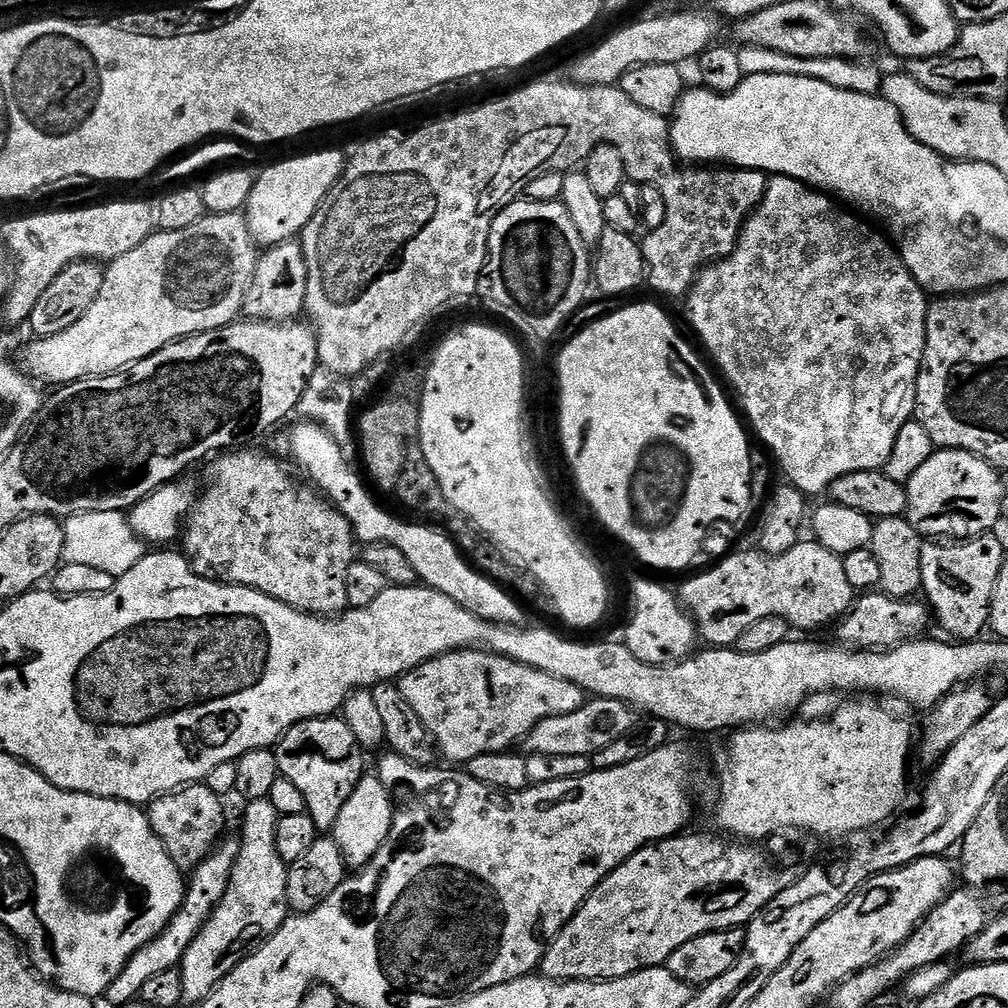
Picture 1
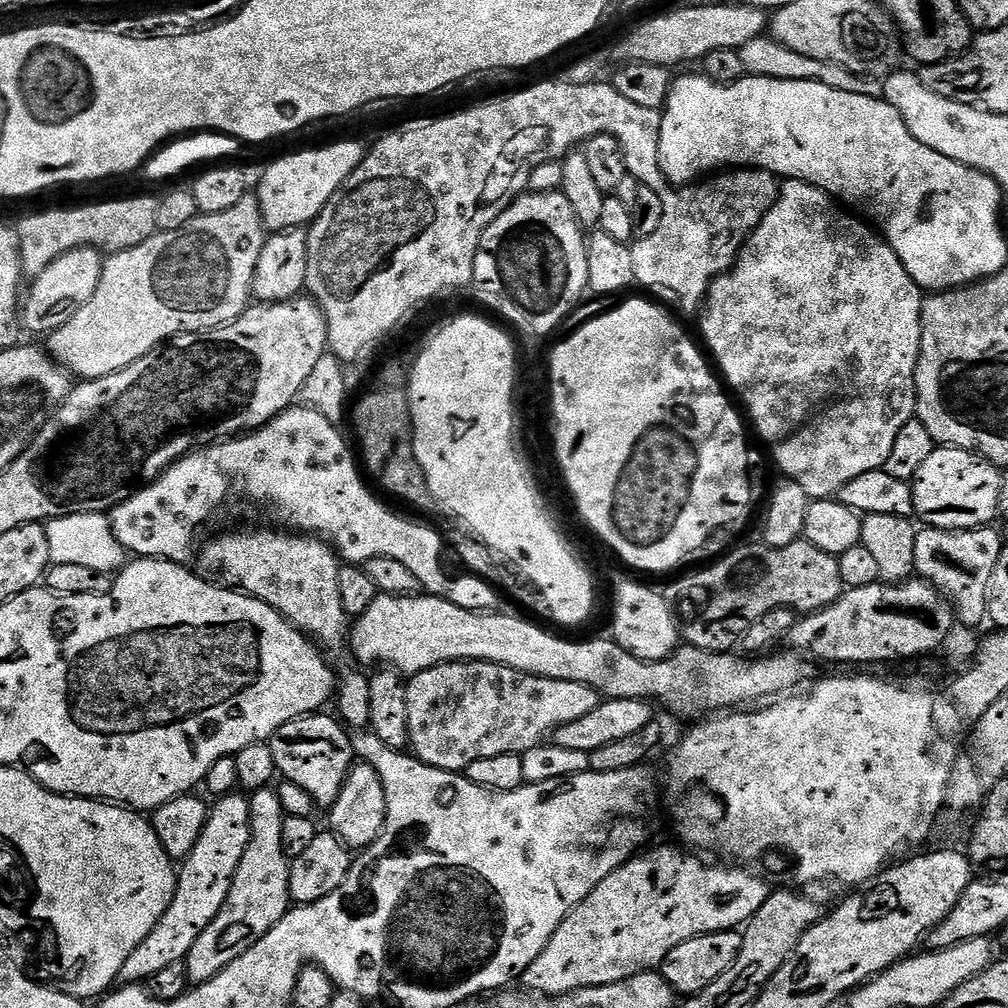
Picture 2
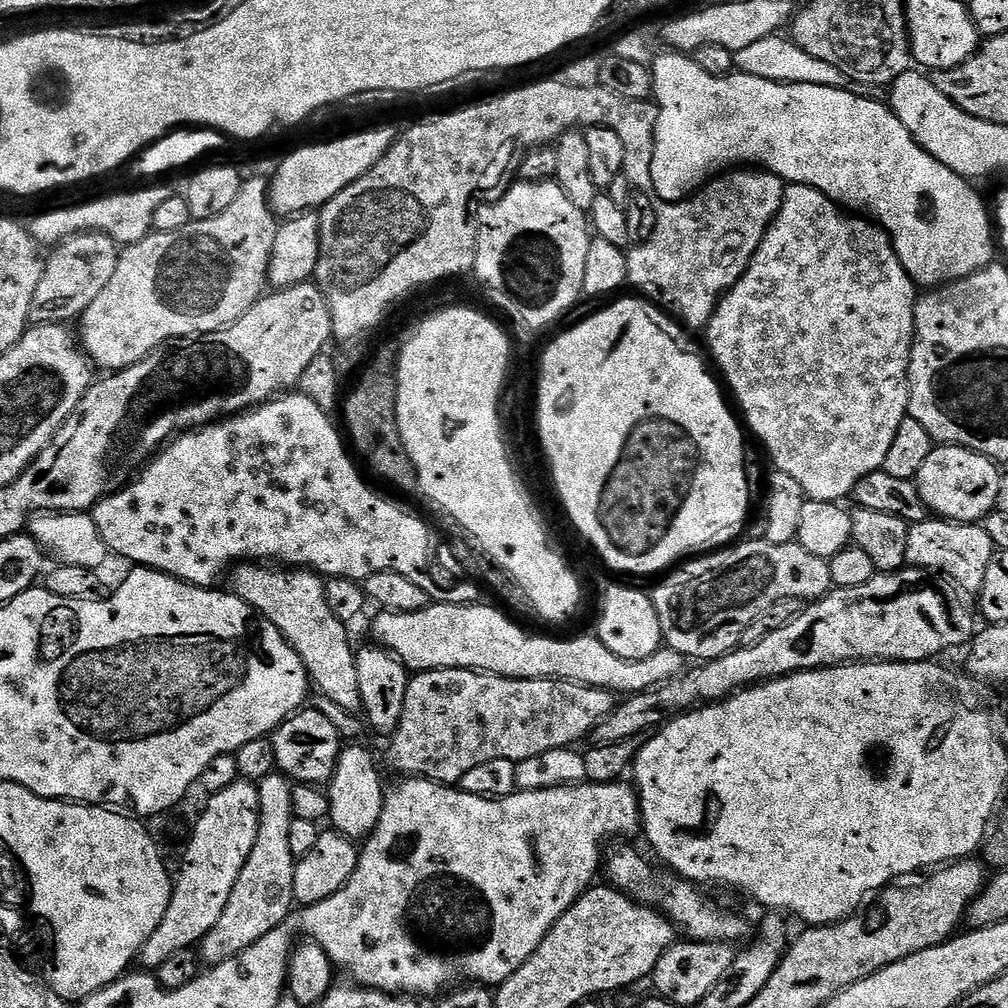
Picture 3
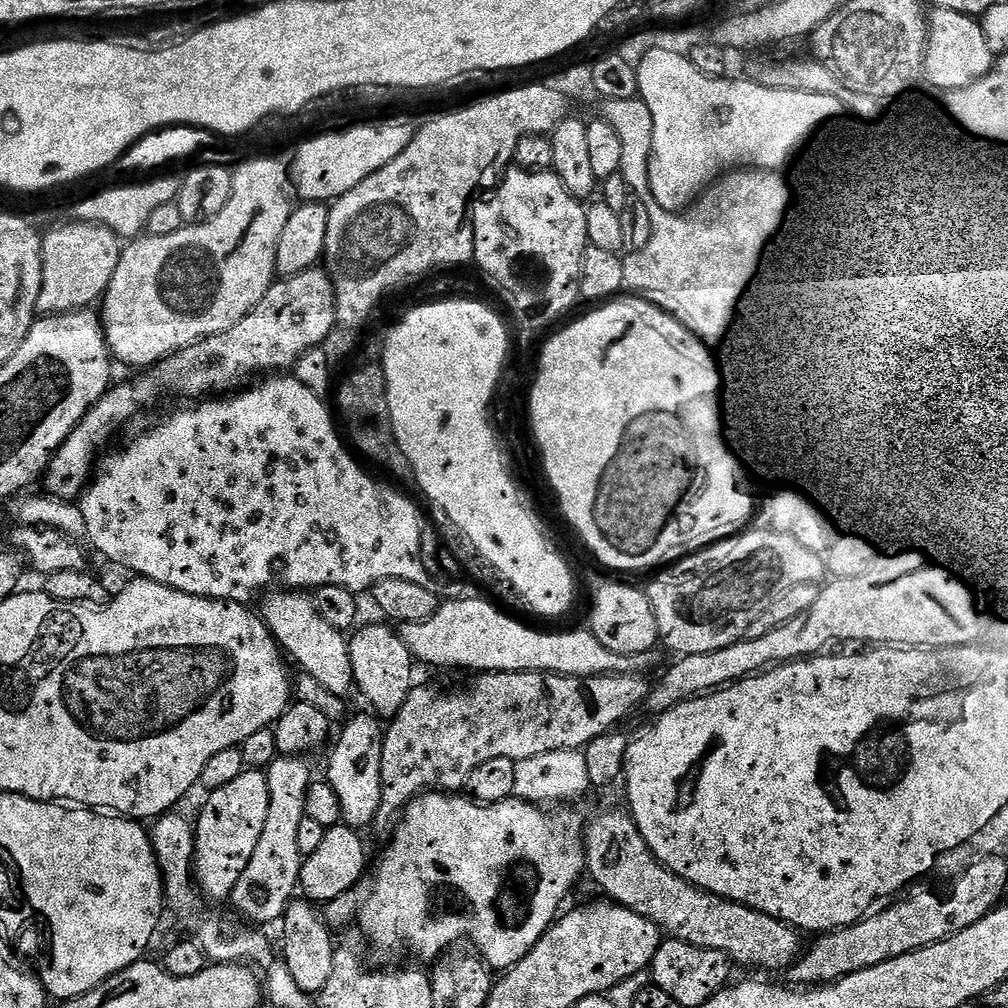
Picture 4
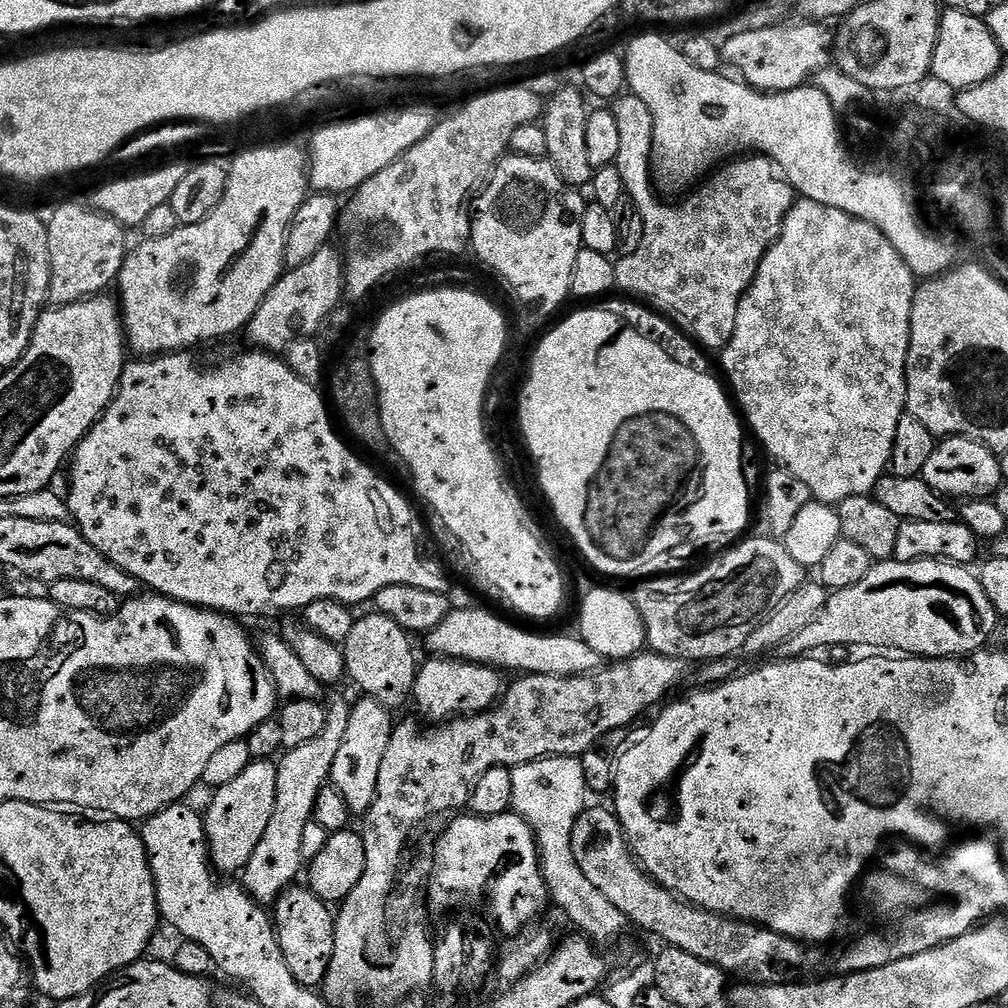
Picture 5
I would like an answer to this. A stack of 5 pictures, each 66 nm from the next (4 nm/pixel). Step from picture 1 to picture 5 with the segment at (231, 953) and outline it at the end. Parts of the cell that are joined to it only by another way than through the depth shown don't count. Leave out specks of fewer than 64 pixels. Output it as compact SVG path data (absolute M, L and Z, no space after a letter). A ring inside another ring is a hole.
M336 700L332 705L329 703L318 738L310 738L310 742L302 742L297 748L287 749L279 757L276 764L278 786L274 798L274 814L266 825L266 834L262 834L262 842L254 846L254 854L242 871L244 891L250 893L261 906L275 905L277 898L297 883L296 875L299 872L301 875L305 863L302 858L302 830L306 822L312 819L314 798L318 798L318 790L329 783L338 746L342 746L342 738L346 735L346 722L350 722L349 701Z

